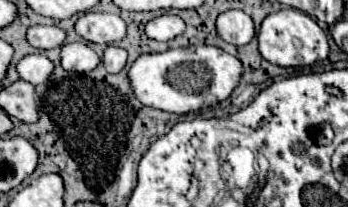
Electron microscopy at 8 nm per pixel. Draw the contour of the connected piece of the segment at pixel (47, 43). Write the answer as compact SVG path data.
M35 25L27 29L27 39L35 49L53 49L61 47L65 41L65 31L59 27L43 27Z

